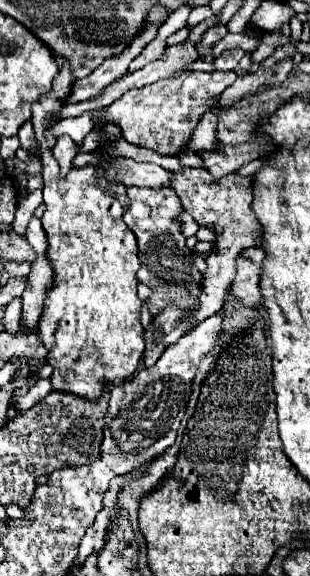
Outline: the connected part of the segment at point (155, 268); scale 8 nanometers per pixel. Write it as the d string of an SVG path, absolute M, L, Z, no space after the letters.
M132 186L128 188L128 202L130 206L124 212L124 222L138 238L138 248L140 248L138 256L142 264L142 268L138 270L138 280L152 288L152 294L148 298L152 316L162 312L168 304L192 308L200 294L198 284L202 280L202 274L194 266L194 256L186 248L186 238L182 236L178 222L174 222L174 218L184 212L176 192L172 188L152 190L152 188Z

